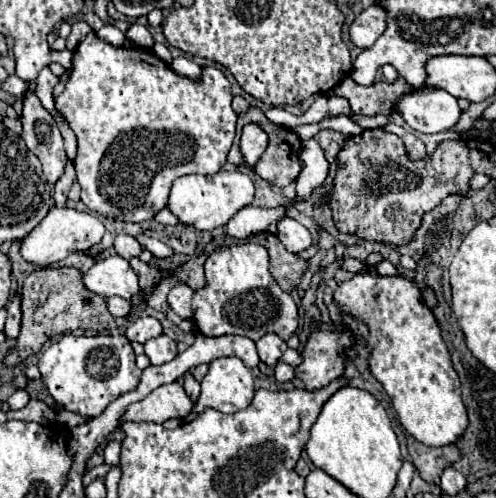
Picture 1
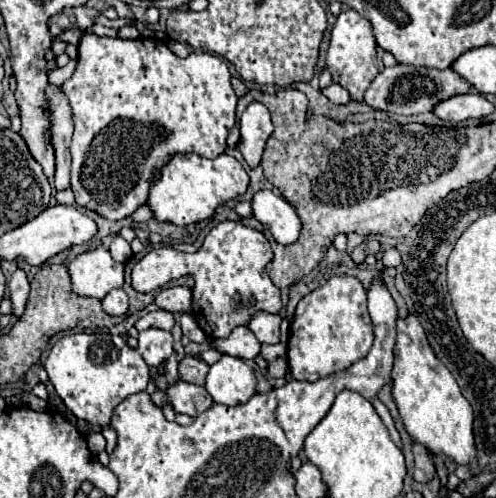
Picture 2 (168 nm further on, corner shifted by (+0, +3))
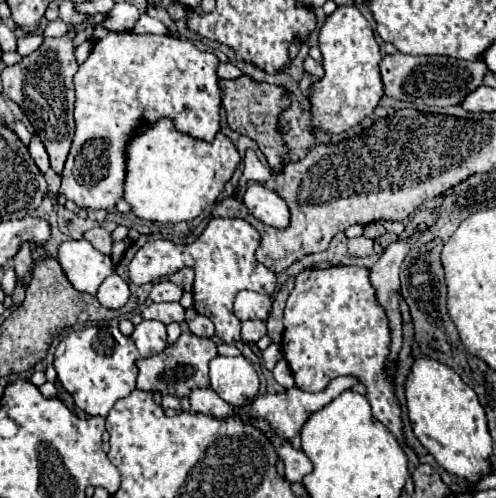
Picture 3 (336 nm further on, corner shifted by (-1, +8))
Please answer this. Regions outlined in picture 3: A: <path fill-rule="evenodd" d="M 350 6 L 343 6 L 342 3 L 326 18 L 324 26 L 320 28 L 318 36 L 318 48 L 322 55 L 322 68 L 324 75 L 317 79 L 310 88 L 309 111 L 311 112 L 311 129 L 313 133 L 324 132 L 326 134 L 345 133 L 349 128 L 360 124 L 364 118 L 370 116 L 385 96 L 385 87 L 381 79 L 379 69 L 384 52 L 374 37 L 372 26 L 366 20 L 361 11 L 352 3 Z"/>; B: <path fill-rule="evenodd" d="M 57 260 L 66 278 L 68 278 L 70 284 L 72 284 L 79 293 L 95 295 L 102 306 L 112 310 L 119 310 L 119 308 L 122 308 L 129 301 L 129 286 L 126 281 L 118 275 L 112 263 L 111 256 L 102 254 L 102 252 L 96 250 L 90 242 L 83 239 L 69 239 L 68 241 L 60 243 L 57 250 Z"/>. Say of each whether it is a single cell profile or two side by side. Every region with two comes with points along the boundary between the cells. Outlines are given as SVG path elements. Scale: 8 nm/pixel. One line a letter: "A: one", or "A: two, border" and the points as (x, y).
A: one
B: two, border (114, 268), (98, 286), (95, 294)

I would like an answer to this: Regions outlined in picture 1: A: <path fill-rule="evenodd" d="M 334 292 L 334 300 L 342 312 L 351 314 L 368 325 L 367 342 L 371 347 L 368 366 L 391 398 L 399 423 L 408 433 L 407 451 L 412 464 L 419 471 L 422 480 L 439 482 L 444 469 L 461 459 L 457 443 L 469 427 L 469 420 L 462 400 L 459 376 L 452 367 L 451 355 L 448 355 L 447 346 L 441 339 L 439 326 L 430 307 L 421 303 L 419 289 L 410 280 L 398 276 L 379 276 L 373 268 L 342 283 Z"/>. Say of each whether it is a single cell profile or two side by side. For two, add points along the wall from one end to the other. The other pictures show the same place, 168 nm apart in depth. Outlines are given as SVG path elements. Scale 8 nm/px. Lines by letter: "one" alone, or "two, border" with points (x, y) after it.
A: two, border (407, 434), (412, 435), (426, 445), (456, 444)

